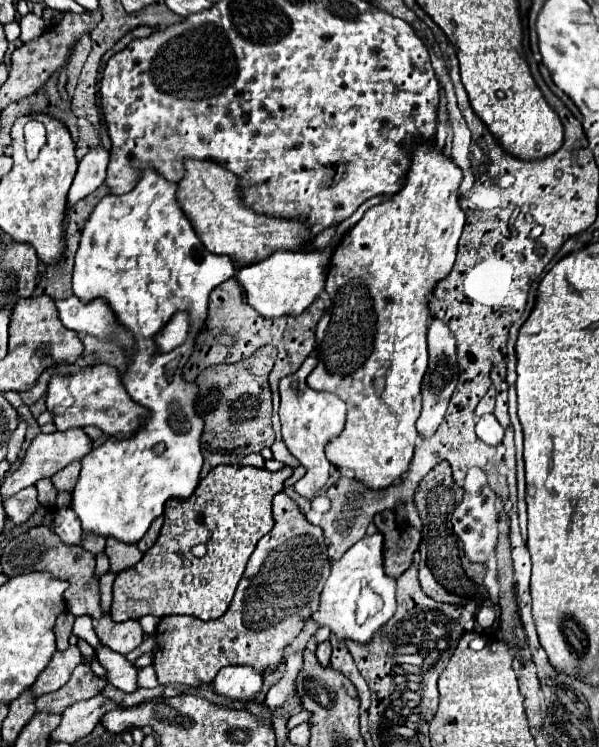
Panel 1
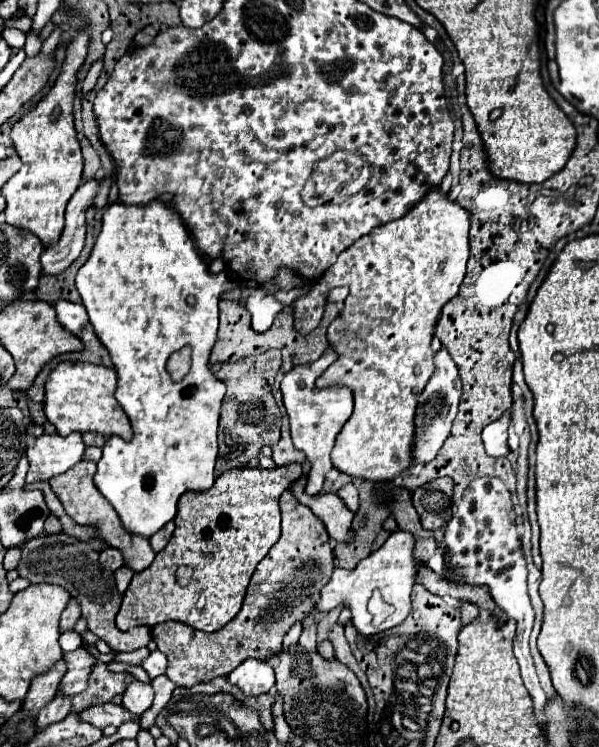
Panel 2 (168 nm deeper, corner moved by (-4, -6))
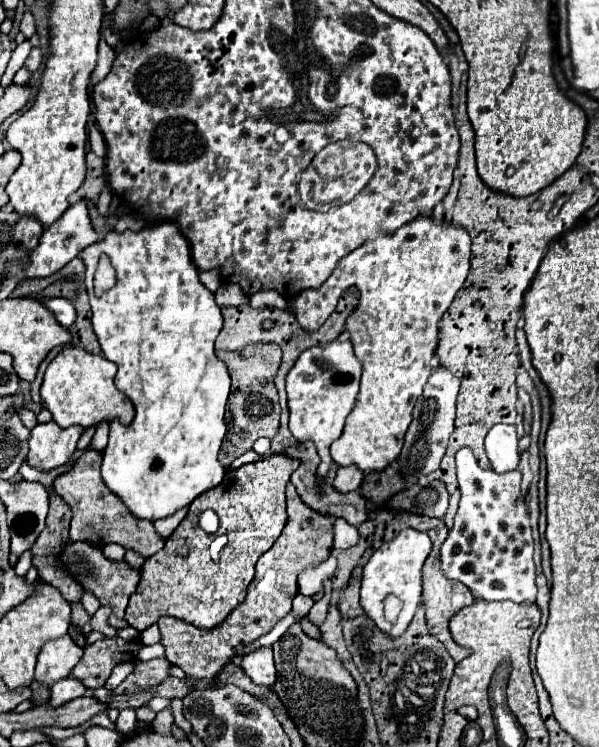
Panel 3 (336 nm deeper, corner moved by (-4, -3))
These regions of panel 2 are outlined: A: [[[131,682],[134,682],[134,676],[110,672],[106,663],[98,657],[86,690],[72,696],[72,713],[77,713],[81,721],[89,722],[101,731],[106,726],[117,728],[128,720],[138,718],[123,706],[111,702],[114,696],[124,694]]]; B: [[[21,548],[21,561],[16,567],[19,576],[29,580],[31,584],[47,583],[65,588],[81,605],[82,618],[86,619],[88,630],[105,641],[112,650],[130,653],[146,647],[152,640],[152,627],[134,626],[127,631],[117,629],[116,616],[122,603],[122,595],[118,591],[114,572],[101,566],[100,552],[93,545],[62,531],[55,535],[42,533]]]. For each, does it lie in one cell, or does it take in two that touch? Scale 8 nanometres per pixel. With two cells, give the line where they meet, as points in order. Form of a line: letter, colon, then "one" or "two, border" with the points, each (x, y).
A: two, border (110, 702), (90, 706), (78, 714)
B: one

